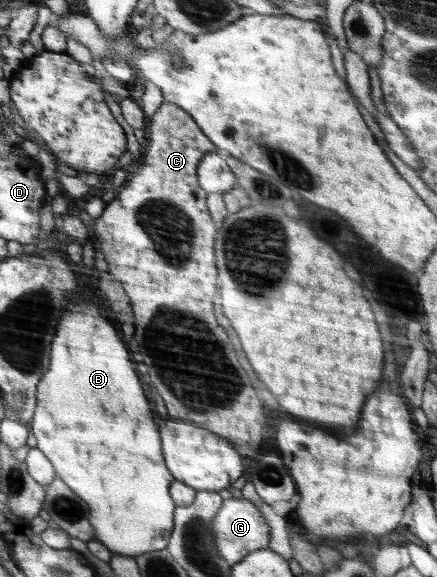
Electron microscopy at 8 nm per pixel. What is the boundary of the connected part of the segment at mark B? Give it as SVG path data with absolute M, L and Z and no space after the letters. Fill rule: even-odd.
M80 294L73 299L73 304L69 304L66 312L61 318L58 334L53 345L52 366L48 374L41 380L38 390L39 406L36 409L36 415L30 426L32 432L38 440L38 448L42 449L48 458L55 465L58 476L69 483L77 494L87 503L93 511L93 527L97 529L97 542L102 542L113 555L128 555L129 557L137 557L139 555L148 554L150 551L161 551L168 549L172 541L173 533L176 531L176 512L178 509L176 500L172 497L172 487L176 482L176 475L169 469L168 462L164 454L164 439L159 433L159 425L155 421L153 415L153 407L149 397L145 395L145 387L143 381L137 373L137 369L133 369L133 361L131 361L131 351L127 349L119 329L113 325L113 321L109 321L109 317L105 317L99 307L93 305L93 299L85 299L79 301Z

